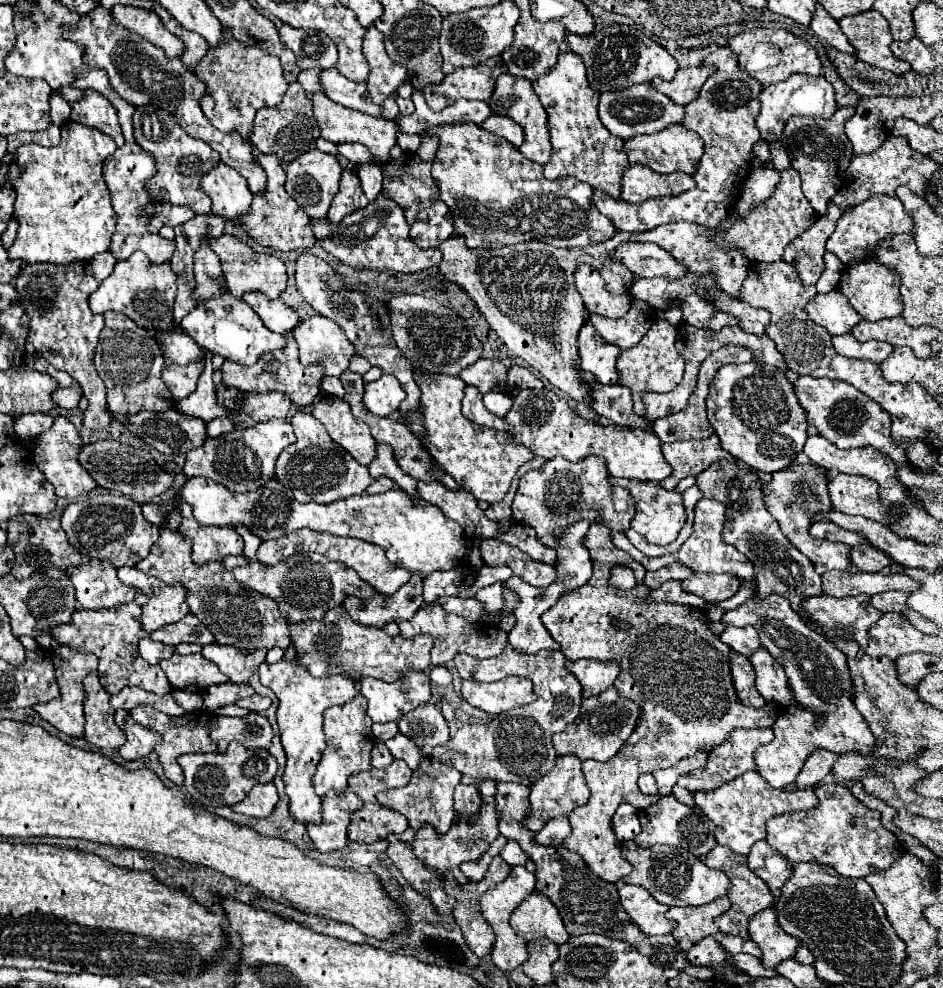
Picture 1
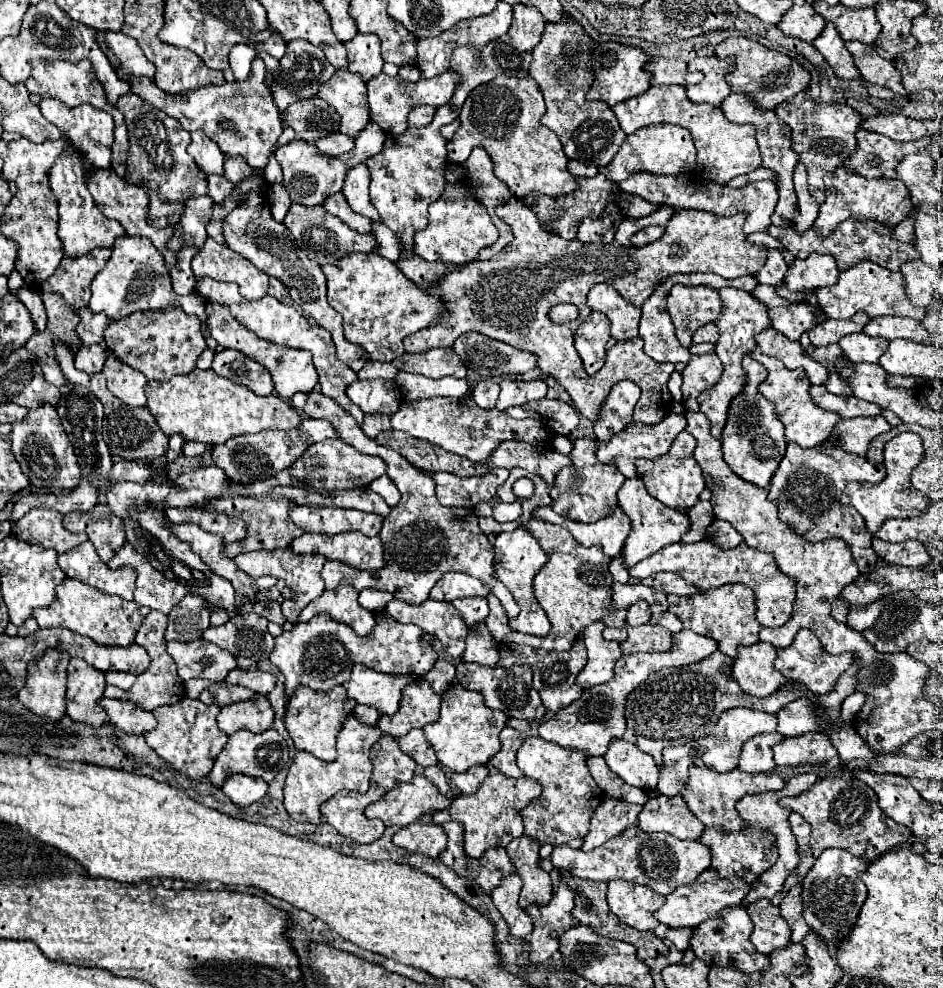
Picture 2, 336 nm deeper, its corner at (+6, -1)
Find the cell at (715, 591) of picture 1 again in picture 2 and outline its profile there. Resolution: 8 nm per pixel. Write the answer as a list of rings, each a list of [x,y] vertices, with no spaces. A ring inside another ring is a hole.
[[[728,584],[716,590],[708,590],[706,594],[696,596],[668,596],[670,612],[676,614],[684,628],[690,628],[696,634],[712,638],[718,642],[718,650],[728,658],[738,658],[738,646],[750,646],[758,642],[760,624],[754,614],[754,592],[742,584]]]

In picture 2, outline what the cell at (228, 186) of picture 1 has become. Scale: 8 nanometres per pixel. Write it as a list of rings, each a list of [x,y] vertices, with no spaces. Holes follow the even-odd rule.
[[[202,130],[190,132],[192,142],[188,146],[188,154],[196,160],[204,174],[224,174],[224,154],[218,144],[212,142]]]

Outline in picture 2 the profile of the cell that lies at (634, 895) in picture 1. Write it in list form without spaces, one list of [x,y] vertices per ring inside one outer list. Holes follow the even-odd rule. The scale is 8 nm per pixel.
[[[614,878],[608,882],[608,906],[610,910],[628,926],[636,930],[654,930],[658,920],[654,912],[662,906],[664,896],[654,894],[648,886],[638,886],[634,882],[626,882]]]

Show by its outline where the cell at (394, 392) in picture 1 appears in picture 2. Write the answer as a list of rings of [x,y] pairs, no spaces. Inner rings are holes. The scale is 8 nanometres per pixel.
[[[356,380],[346,388],[346,394],[364,412],[382,412],[392,416],[402,404],[394,380]]]

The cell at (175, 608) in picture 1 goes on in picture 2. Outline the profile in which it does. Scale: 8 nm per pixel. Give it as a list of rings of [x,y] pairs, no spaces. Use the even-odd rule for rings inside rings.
[[[128,542],[114,554],[108,566],[120,568],[126,564],[132,566],[138,574],[134,602],[138,602],[140,606],[148,606],[152,610],[162,610],[164,614],[168,614],[188,594],[186,586],[178,584],[172,578],[166,578],[162,572],[150,566],[150,562],[142,558]]]

